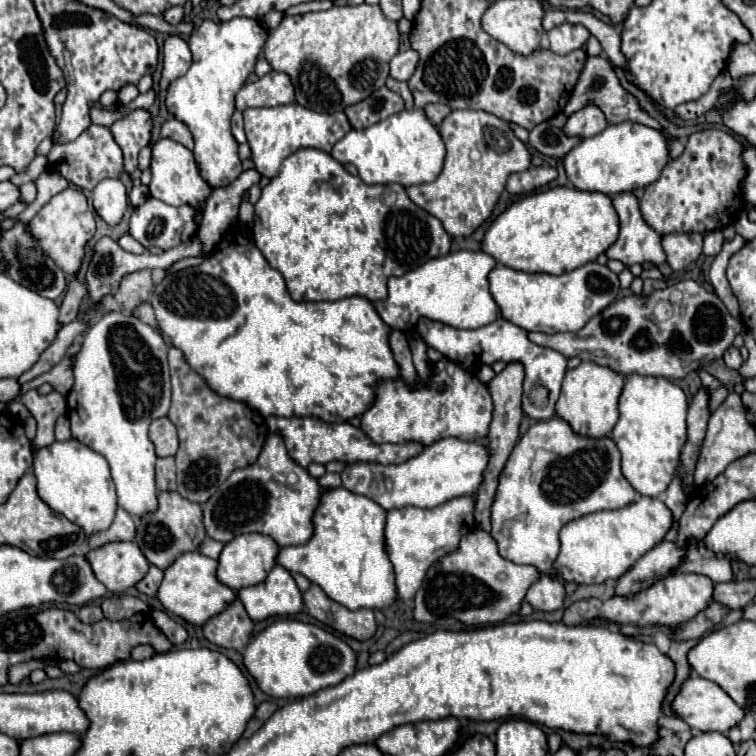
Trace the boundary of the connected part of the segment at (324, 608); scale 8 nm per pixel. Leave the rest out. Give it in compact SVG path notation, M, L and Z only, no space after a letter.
M312 585L304 593L304 605L312 617L352 639L364 641L376 633L376 621L370 609L350 611L344 605L332 601L318 585Z

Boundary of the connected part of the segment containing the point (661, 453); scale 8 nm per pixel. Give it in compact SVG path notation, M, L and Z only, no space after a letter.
M630 375L620 397L620 421L612 439L622 453L622 473L630 485L646 497L658 497L670 485L680 467L680 451L686 445L686 393L664 377Z

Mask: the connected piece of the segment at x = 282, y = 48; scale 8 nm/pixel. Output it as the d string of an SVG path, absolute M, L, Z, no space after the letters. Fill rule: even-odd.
M344 5L328 11L284 17L278 29L270 31L264 45L264 57L274 71L288 73L296 87L296 103L318 113L344 111L348 105L368 99L388 79L388 63L398 53L400 33L394 21L386 19L378 5Z

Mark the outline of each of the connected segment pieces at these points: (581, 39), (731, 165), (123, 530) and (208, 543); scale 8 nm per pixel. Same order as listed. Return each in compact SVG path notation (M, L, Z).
M562 23L548 31L548 47L550 51L558 55L568 55L576 49L580 49L588 41L590 33L584 25L572 25L572 23Z
M706 129L706 131L692 133L688 137L684 153L676 161L670 161L664 167L660 179L644 189L644 197L640 201L640 211L642 211L644 221L658 235L668 235L668 233L708 235L710 231L732 225L738 219L738 215L744 211L744 199L742 199L740 183L746 179L746 167L742 161L742 153L744 153L744 145L728 131Z
M118 507L112 525L108 529L98 531L98 533L88 537L88 547L90 549L100 549L100 547L104 547L108 543L114 543L114 541L134 541L134 537L136 537L134 519L122 507Z
M206 539L202 545L200 545L200 553L212 557L212 559L218 559L220 553L222 553L224 545L220 541L214 541L214 539Z

